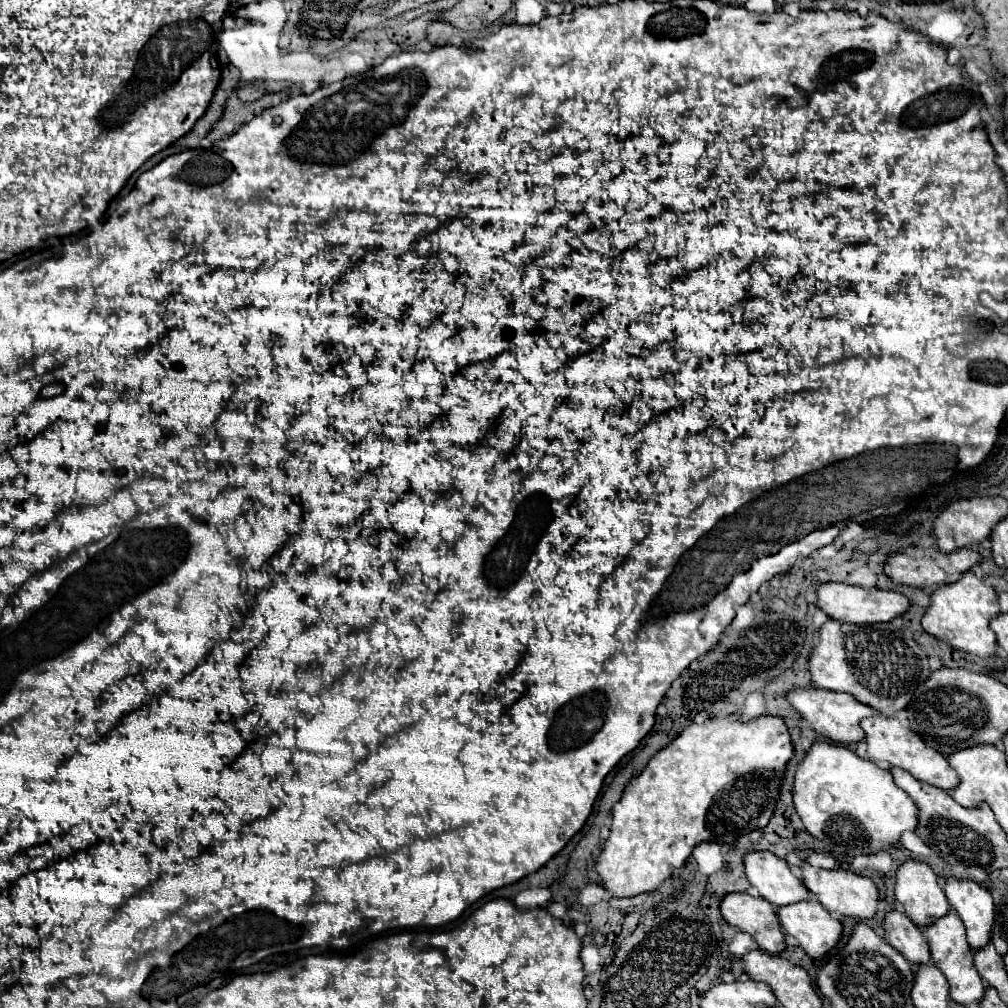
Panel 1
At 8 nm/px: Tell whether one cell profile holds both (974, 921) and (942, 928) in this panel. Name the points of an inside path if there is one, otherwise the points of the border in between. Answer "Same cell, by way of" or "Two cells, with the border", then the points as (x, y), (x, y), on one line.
Two cells, with the border (952, 908), (955, 911), (957, 911), (959, 917), (961, 917), (961, 919), (963, 920), (966, 929), (967, 941), (975, 951)

